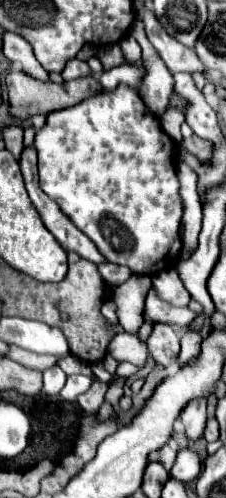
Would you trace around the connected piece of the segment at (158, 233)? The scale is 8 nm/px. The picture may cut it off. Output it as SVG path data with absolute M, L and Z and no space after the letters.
M119 86L113 92L87 98L77 106L51 112L47 124L35 136L35 150L39 154L41 190L95 242L107 262L147 276L177 262L181 252L183 204L175 174L175 142L161 130L159 118L143 104L133 88Z

